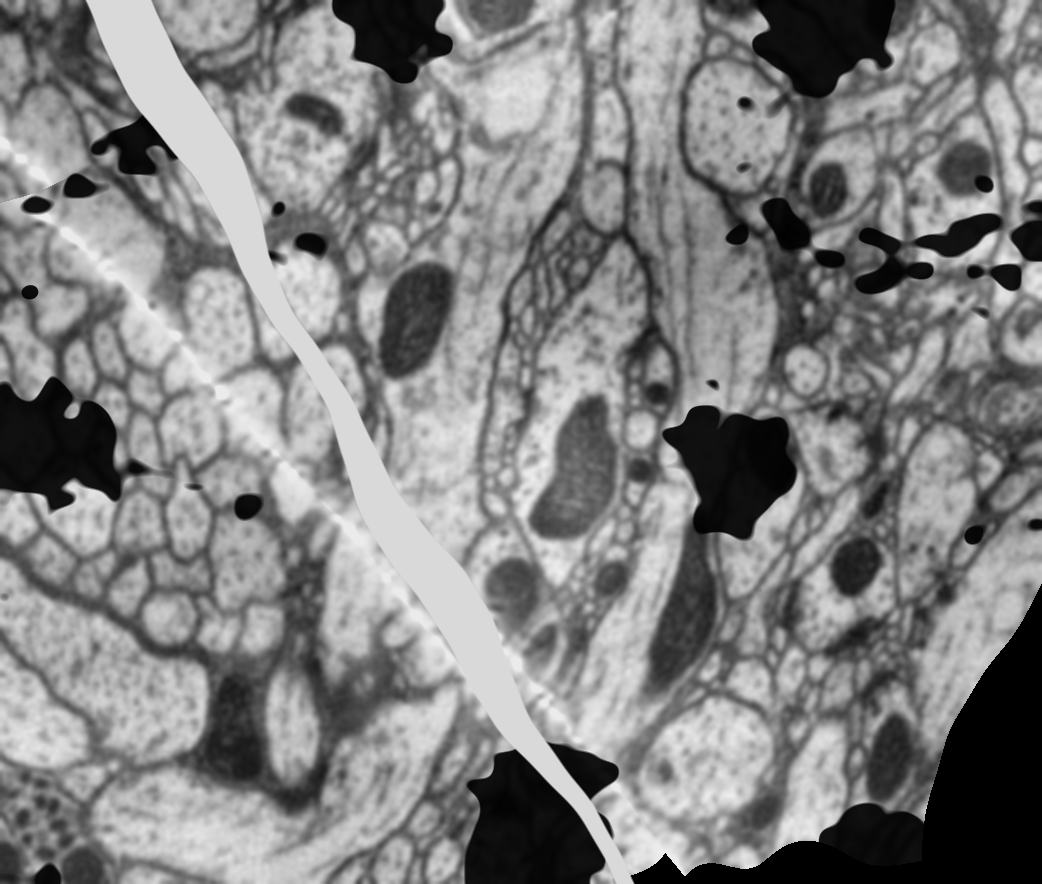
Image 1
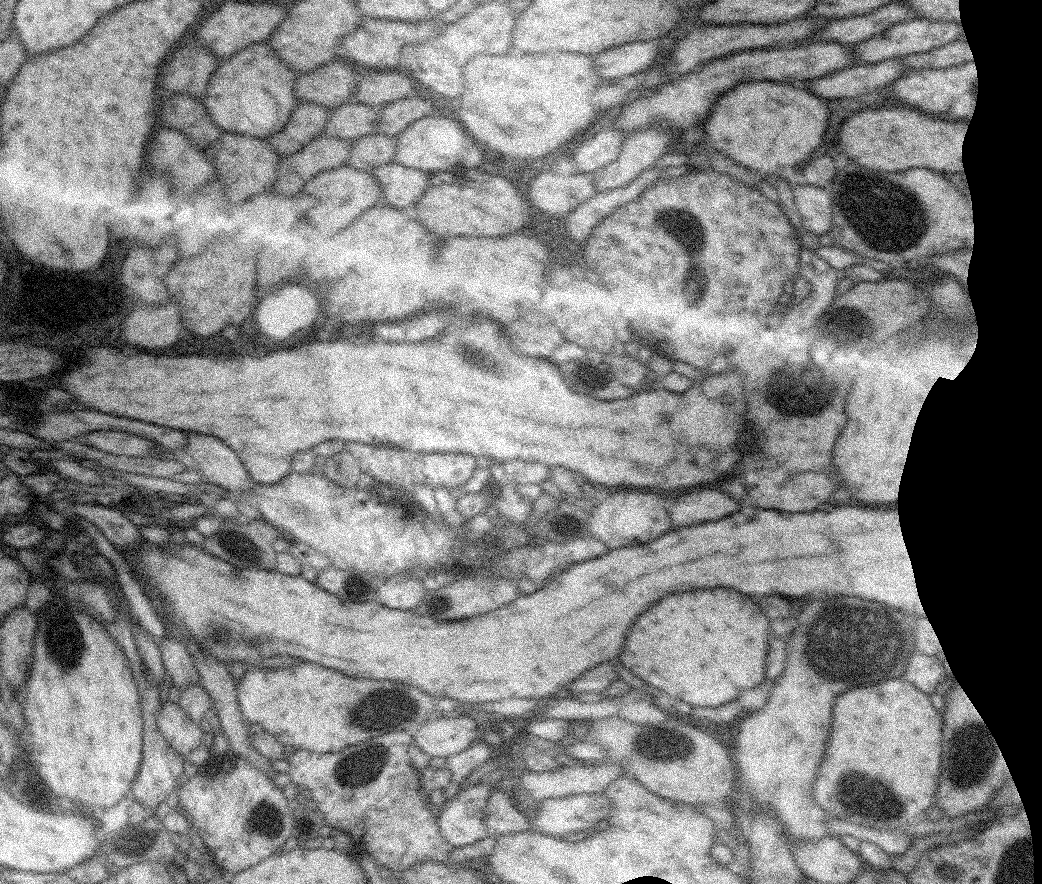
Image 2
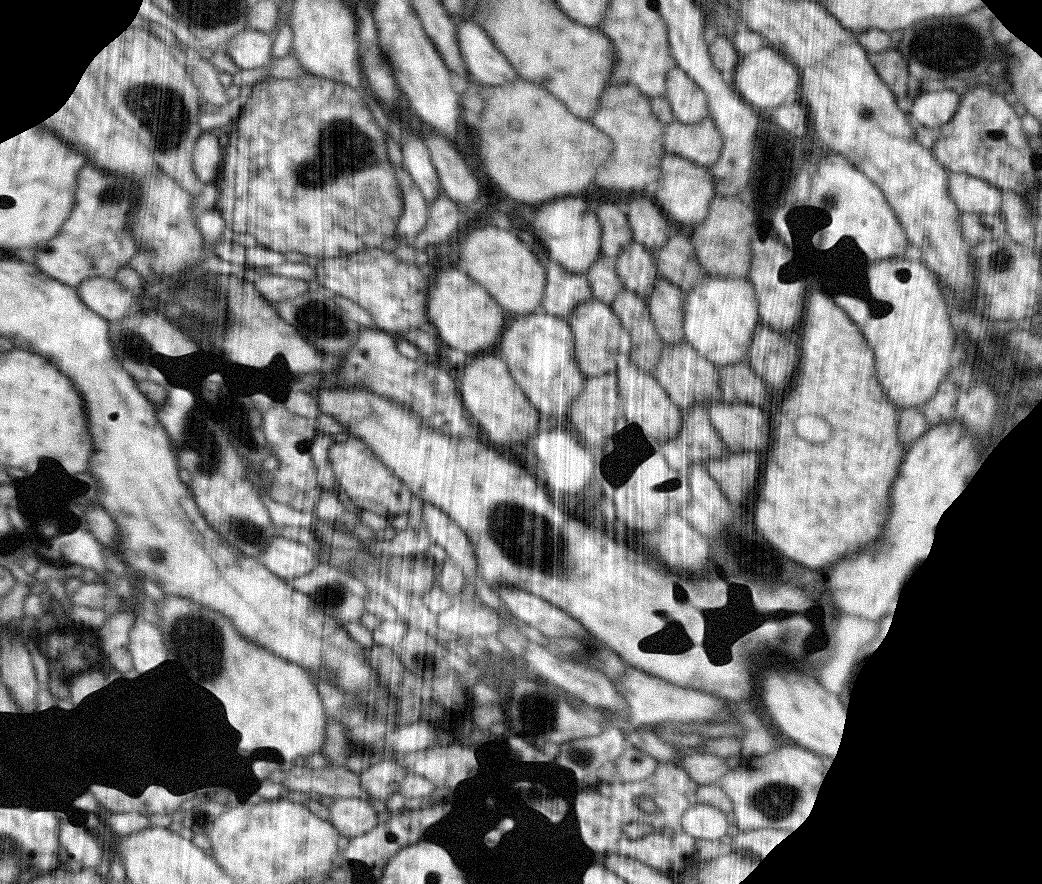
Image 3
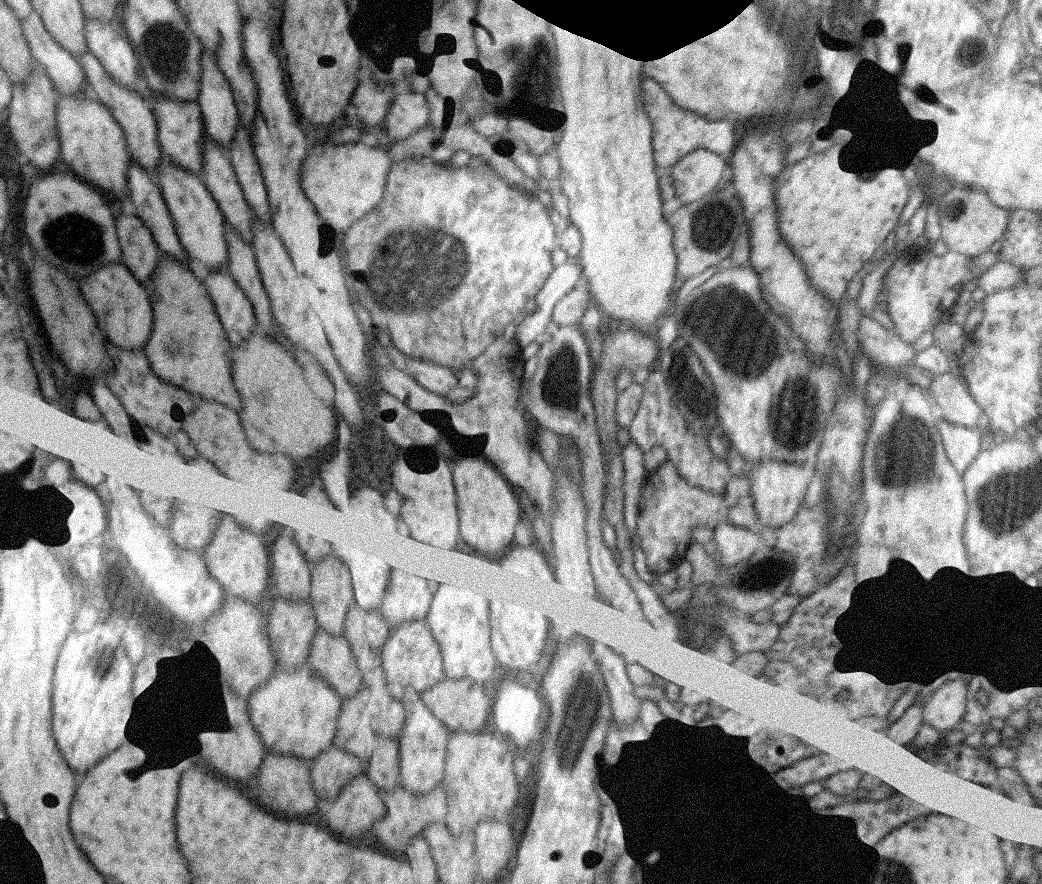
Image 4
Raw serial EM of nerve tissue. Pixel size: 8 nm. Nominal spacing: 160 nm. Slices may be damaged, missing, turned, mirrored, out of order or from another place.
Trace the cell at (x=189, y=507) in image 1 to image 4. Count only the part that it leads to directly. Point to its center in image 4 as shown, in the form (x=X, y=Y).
(x=422, y=744)

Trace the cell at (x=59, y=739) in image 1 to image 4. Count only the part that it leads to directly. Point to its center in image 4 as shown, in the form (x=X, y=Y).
(x=121, y=815)

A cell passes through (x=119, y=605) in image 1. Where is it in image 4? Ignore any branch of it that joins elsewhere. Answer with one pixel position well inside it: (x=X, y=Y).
(x=354, y=811)

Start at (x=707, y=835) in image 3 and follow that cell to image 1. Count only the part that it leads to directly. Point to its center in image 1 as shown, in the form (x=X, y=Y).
(x=442, y=858)

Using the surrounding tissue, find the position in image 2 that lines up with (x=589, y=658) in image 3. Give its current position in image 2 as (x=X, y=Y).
(x=135, y=444)

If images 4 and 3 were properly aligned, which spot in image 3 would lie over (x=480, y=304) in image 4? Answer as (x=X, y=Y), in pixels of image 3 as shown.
(x=329, y=228)

